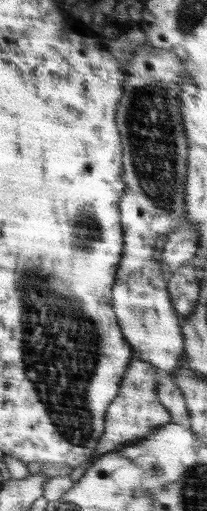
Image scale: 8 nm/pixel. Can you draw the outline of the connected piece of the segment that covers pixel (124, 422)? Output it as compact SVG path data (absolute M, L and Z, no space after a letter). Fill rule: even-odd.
M132 355L123 379L119 384L119 391L115 400L109 404L105 415L105 427L99 443L96 445L92 459L95 461L106 453L118 451L132 441L141 441L149 437L158 427L172 422L172 416L159 402L156 383L160 375L159 369L154 365L140 359L138 355Z

